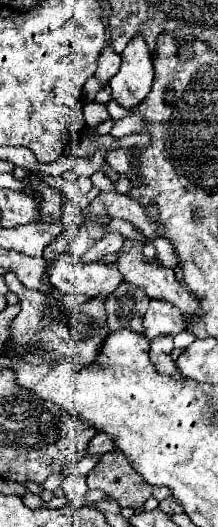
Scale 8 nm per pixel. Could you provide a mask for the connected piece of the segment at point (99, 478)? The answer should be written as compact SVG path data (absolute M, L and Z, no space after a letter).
M112 450L86 476L88 488L100 488L112 496L122 508L138 508L152 496L152 486L128 466L120 450Z

